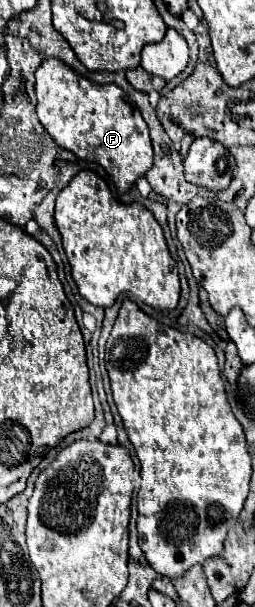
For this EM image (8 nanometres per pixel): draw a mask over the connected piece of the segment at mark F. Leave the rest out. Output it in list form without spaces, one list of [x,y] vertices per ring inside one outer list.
[[[45,59],[35,71],[37,115],[51,139],[79,159],[99,163],[123,195],[153,165],[149,129],[125,91],[117,85],[99,85],[77,75],[59,59]]]

